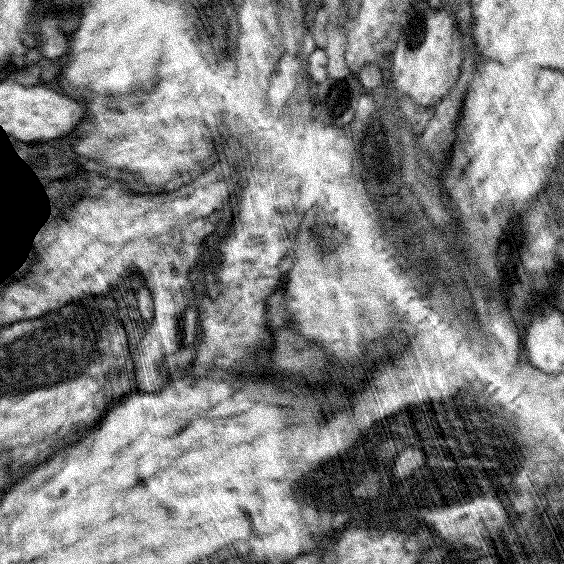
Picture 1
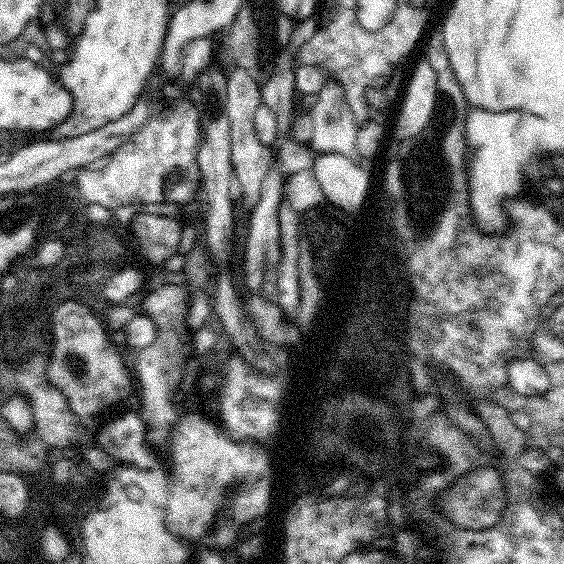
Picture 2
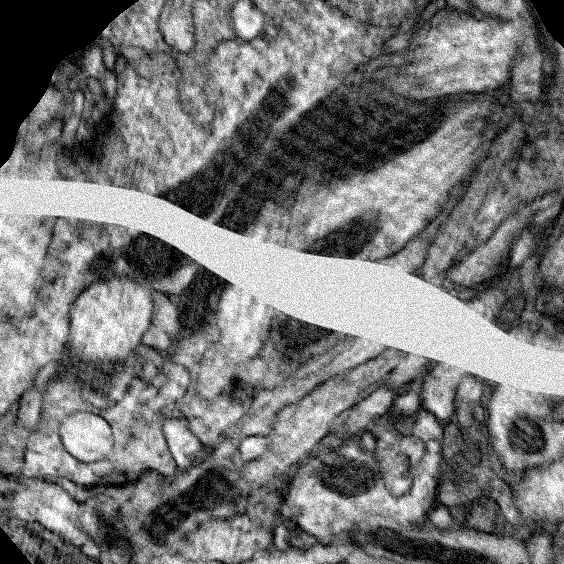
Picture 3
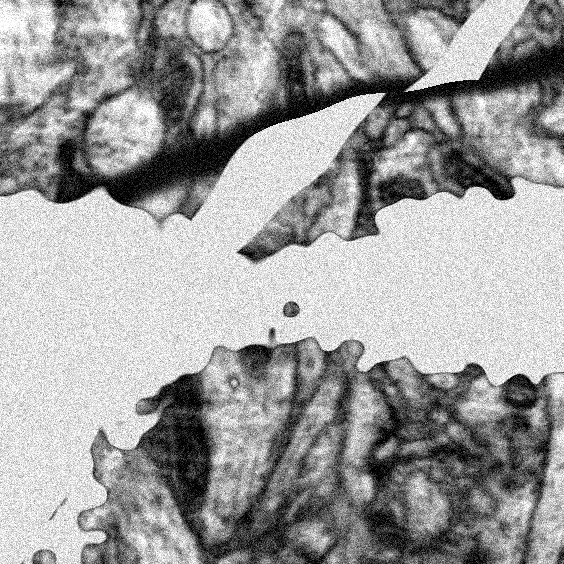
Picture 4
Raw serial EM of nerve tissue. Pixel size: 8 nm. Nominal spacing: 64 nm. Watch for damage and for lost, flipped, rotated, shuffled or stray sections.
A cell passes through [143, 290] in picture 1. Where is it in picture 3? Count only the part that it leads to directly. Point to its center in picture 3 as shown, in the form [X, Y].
[469, 389]

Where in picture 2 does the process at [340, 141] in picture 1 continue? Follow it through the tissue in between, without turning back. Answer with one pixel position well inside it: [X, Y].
[345, 185]

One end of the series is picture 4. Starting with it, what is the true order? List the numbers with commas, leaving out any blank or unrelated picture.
4, 3, 2, 1

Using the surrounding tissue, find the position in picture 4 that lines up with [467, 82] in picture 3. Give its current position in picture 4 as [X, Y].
[183, 535]

